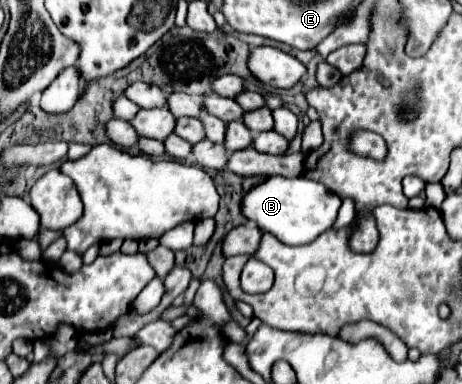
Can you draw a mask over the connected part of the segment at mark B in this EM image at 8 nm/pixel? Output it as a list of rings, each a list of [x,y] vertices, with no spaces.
[[[268,176],[264,182],[252,186],[242,198],[242,216],[252,220],[262,232],[276,236],[282,244],[298,246],[312,242],[318,234],[326,232],[336,220],[342,200],[328,192],[322,184],[308,178]]]

